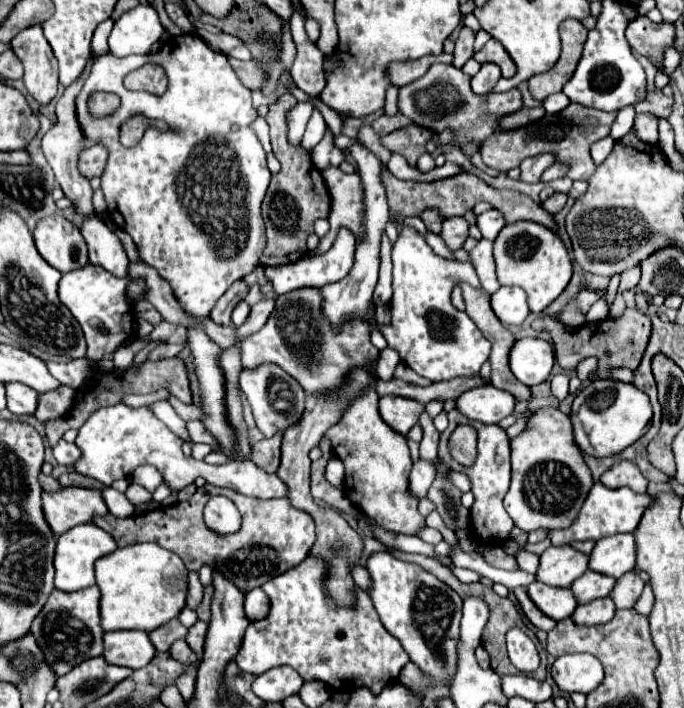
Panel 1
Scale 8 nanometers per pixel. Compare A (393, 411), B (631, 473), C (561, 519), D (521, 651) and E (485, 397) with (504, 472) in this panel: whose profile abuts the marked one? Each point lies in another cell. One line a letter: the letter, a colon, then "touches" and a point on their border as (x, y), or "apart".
A: apart
B: apart
C: touches (509, 486)
D: apart
E: touches (472, 419)

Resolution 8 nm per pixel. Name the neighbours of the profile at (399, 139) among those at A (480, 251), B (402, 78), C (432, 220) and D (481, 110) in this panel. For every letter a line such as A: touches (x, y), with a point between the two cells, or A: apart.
A: apart
B: apart
C: apart
D: touches (424, 128)

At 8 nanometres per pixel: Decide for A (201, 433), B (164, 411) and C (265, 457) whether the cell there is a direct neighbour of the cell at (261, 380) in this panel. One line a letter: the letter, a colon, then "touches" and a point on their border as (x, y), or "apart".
A: apart
B: apart
C: touches (274, 434)

